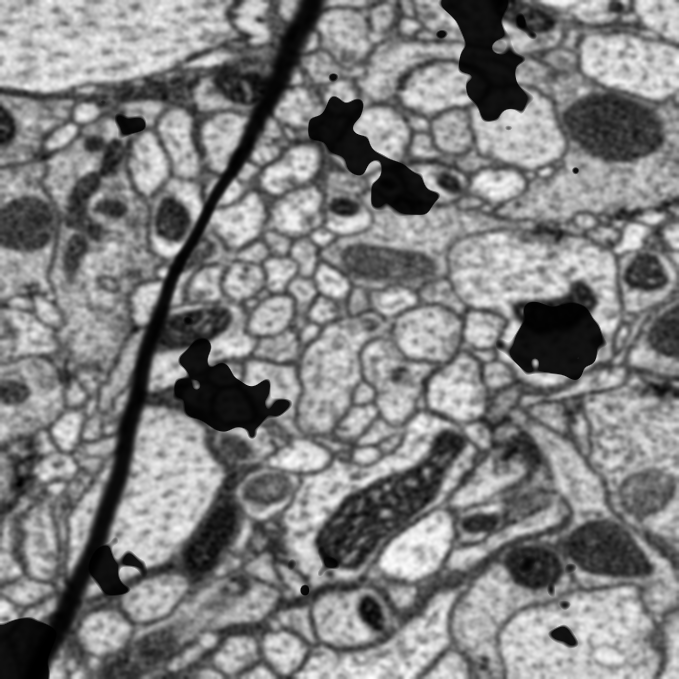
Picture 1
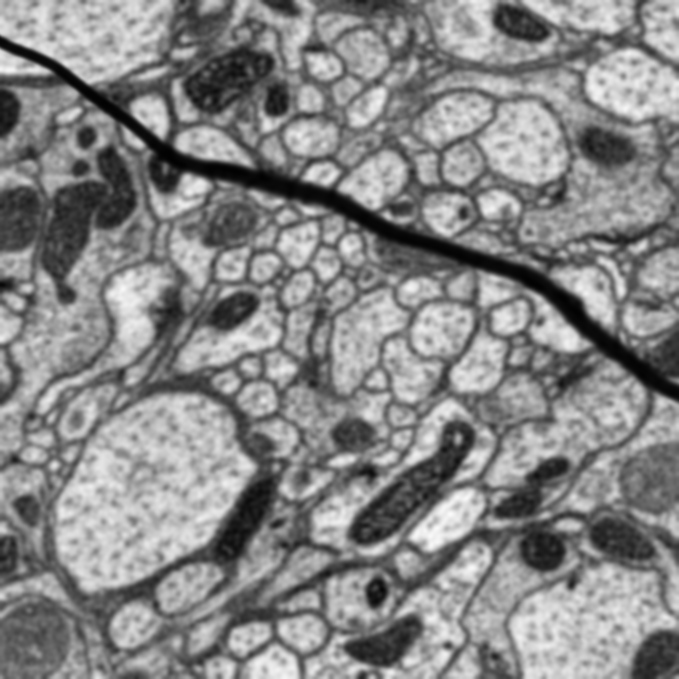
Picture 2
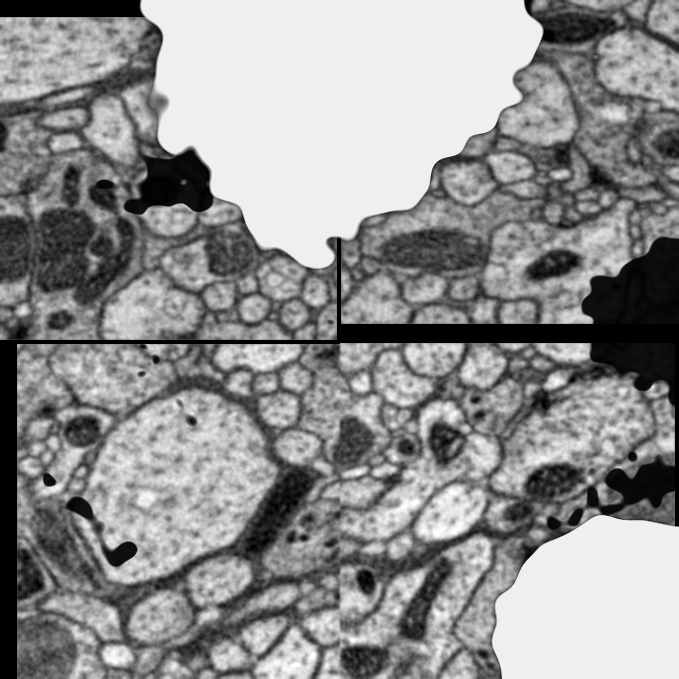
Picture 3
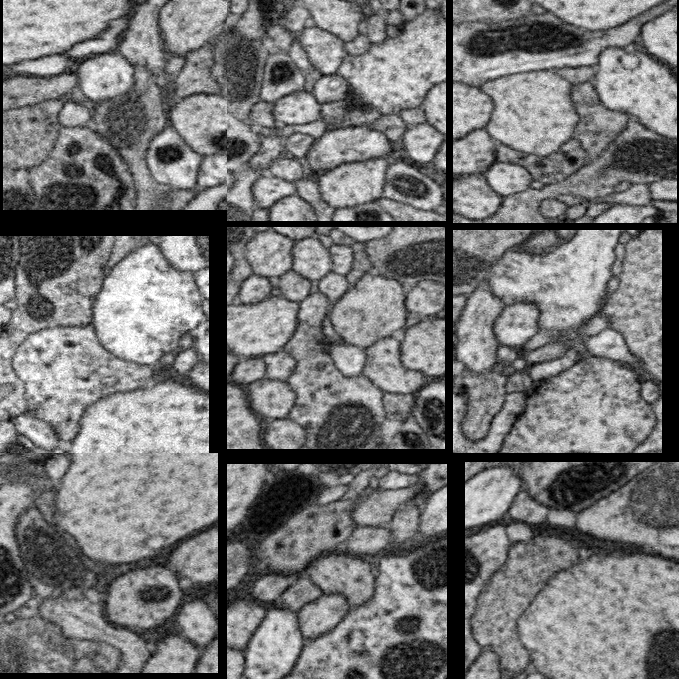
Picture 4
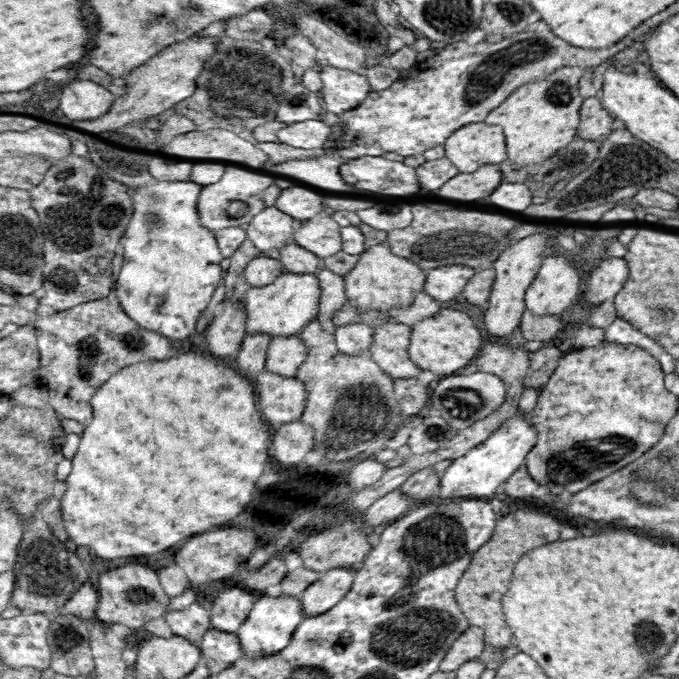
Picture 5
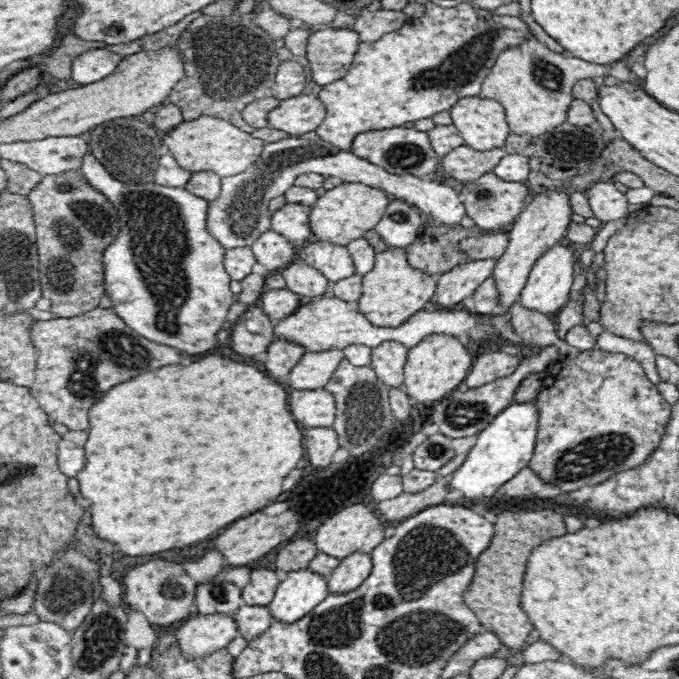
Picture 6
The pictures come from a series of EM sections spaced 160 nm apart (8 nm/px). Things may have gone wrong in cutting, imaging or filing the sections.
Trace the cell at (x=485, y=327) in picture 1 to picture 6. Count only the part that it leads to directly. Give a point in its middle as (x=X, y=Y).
(x=549, y=284)

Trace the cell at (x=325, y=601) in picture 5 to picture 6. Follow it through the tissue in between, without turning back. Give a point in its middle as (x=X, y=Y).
(x=349, y=573)

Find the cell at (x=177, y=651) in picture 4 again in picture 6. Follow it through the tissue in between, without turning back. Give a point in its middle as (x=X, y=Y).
(x=203, y=634)

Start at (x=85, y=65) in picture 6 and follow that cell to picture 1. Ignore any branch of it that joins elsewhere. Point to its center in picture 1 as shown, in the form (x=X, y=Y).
(x=147, y=165)

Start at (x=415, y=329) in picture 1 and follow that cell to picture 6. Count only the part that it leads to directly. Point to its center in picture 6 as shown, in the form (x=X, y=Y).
(x=433, y=367)

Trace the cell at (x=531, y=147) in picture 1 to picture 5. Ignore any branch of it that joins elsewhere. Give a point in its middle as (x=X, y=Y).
(x=541, y=119)

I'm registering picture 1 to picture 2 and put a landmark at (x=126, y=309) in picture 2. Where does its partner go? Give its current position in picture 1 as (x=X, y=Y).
(x=140, y=326)

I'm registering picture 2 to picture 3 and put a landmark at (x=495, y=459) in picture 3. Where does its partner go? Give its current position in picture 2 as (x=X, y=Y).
(x=504, y=446)

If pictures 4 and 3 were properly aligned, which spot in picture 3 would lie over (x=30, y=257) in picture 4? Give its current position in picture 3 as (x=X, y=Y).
(x=45, y=265)

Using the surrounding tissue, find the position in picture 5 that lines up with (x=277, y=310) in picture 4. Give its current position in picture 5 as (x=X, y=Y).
(x=278, y=291)

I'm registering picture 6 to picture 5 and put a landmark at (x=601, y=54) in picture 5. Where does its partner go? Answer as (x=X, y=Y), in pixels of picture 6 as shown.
(x=594, y=60)

